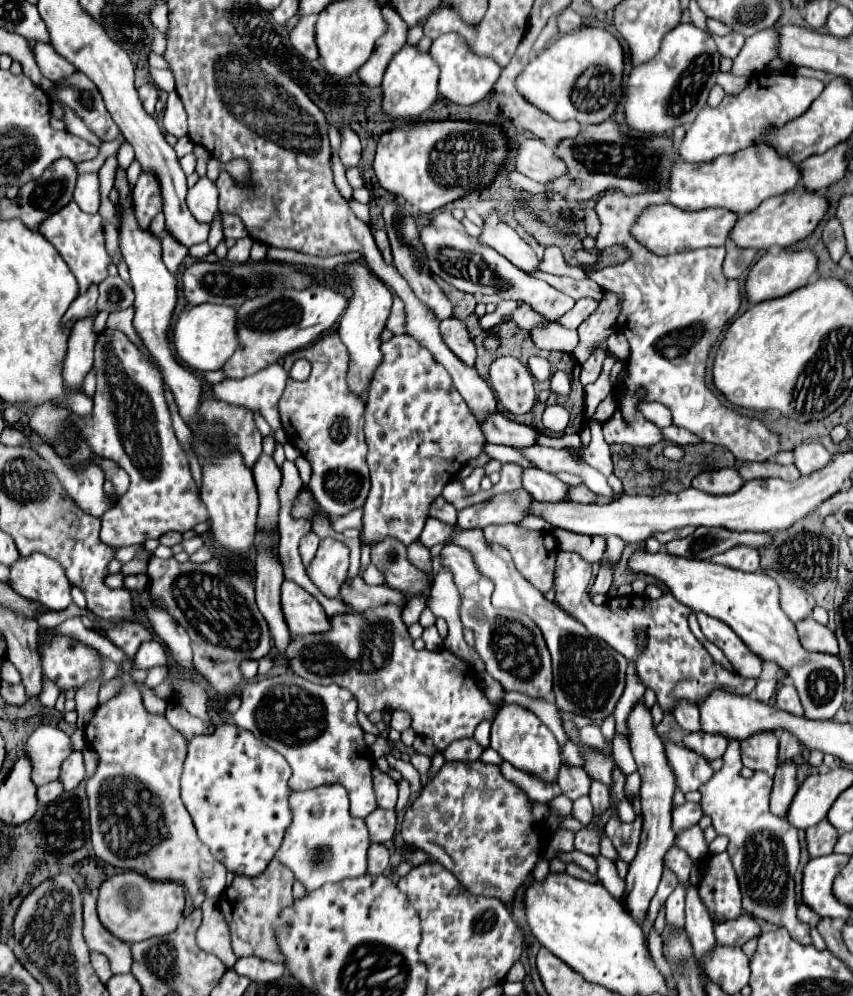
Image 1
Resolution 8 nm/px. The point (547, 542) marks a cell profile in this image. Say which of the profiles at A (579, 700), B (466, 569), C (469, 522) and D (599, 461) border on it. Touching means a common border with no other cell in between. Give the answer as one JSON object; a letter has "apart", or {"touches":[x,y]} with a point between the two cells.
{"A":{"touches":[512,562]},"B":"apart","C":{"touches":[499,524]},"D":"apart"}

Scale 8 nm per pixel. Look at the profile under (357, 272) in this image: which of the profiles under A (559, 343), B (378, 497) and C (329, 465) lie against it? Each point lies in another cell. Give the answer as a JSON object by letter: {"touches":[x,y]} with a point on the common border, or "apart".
{"A":"apart","B":{"touches":[375,370]},"C":{"touches":[347,366]}}

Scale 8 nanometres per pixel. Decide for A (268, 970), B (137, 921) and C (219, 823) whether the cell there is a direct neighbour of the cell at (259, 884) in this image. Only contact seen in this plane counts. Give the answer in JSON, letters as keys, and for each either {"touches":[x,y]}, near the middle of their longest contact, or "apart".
{"A":{"touches":[262,958]},"B":"apart","C":{"touches":[257,874]}}

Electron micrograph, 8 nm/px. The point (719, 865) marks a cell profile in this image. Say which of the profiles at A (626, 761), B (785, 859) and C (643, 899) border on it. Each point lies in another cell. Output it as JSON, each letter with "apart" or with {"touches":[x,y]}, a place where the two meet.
{"A":"apart","B":{"touches":[737,880]},"C":"apart"}

